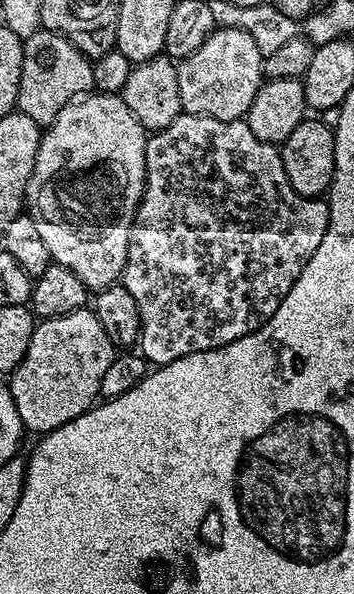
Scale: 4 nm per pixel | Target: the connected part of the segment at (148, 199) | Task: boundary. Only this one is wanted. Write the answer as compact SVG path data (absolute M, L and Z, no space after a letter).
M180 113L173 125L148 134L145 169L145 189L135 214L133 229L129 233L129 249L121 282L125 289L129 289L129 293L133 293L133 301L137 301L137 307L141 309L138 350L148 364L162 365L181 357L189 357L189 353L201 353L229 345L253 333L268 317L277 313L277 305L281 305L285 293L293 289L293 281L301 277L301 269L305 269L309 257L313 257L317 245L321 245L321 237L325 237L325 229L329 225L329 209L326 198L302 195L297 193L297 189L293 189L293 185L289 185L280 148L274 143L266 143L253 137L253 129L249 129L243 119L217 121L204 115Z

